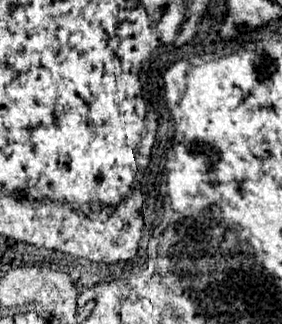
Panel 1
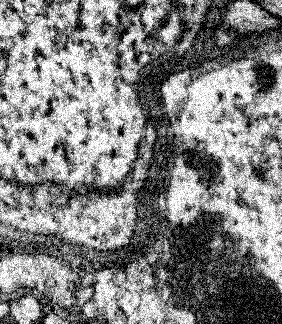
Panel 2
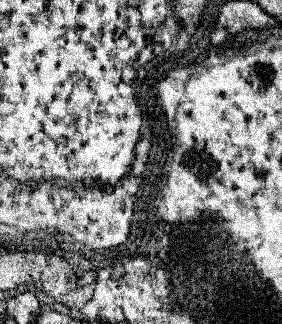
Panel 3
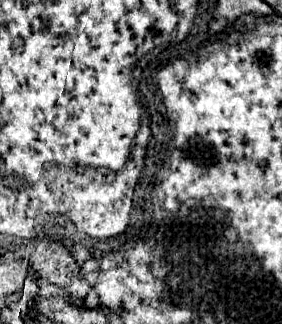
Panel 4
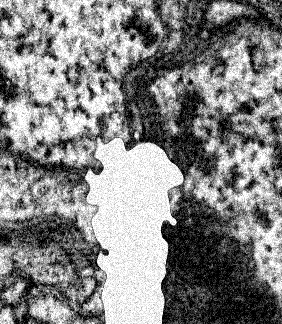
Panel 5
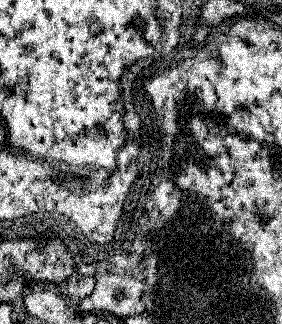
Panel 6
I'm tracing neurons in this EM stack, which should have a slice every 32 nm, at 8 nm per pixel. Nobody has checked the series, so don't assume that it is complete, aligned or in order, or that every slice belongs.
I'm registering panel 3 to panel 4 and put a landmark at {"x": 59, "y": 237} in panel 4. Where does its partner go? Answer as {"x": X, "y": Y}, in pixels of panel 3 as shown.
{"x": 57, "y": 247}

